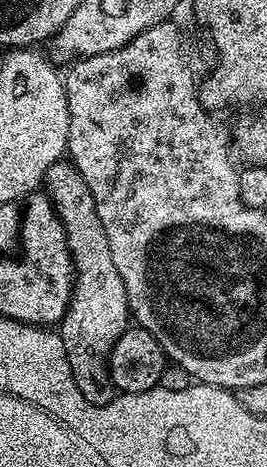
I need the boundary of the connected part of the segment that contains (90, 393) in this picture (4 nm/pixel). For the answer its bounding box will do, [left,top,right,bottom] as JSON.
[45,161,133,407]

